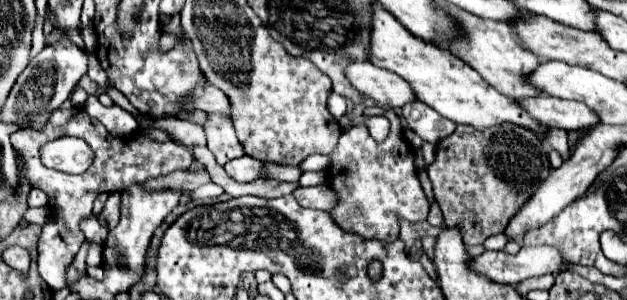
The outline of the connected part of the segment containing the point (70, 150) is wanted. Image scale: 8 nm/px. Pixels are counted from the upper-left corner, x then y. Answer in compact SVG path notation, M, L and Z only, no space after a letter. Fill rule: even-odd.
M58 137L40 147L40 159L46 167L70 173L84 173L92 163L92 149L74 137Z

